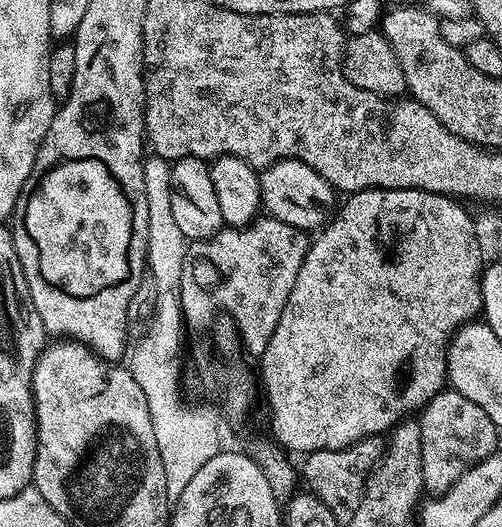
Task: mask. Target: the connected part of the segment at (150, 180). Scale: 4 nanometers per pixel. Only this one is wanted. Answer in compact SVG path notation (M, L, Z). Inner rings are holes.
M150 156L143 161L144 196L148 196L148 252L146 264L149 277L158 285L158 300L164 296L172 296L178 300L176 293L180 284L180 276L184 273L184 256L188 239L172 217L172 184L170 183L171 163L164 158Z

